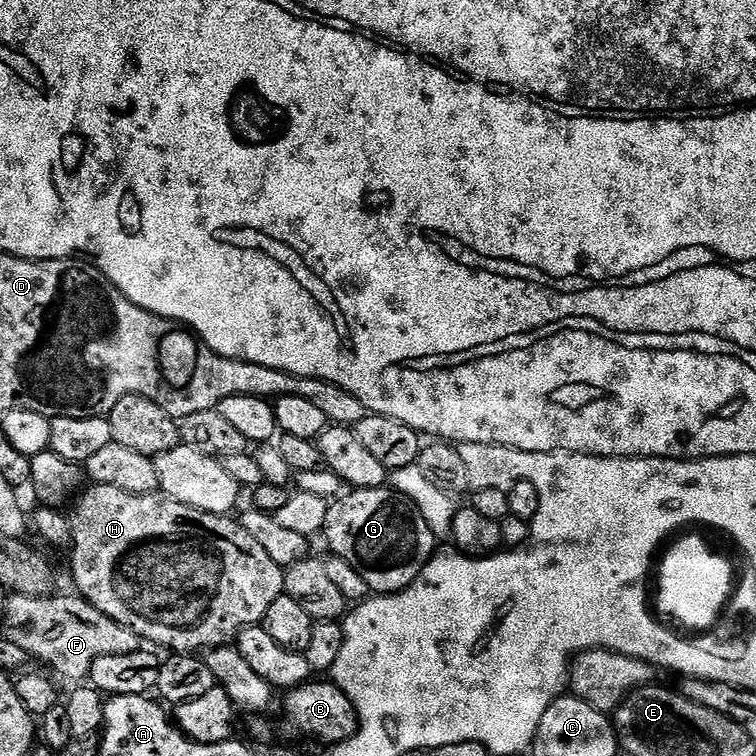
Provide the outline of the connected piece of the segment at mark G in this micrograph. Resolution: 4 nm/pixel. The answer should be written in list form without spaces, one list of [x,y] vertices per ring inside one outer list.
[[[391,487],[358,488],[333,499],[328,505],[328,517],[324,523],[323,535],[328,536],[331,555],[346,558],[362,578],[366,578],[369,589],[376,594],[401,592],[406,590],[422,574],[429,560],[438,551],[438,539],[431,532],[430,526],[416,508],[405,496]]]

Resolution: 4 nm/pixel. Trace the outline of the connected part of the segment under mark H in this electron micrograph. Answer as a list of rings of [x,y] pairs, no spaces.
[[[92,484],[89,489],[89,492],[84,490],[79,493],[80,505],[70,512],[72,522],[70,553],[72,552],[72,580],[76,583],[75,591],[85,600],[89,600],[95,608],[102,610],[102,614],[106,614],[114,622],[134,630],[149,645],[161,644],[162,647],[169,648],[167,651],[172,654],[200,654],[205,650],[223,648],[231,645],[243,628],[257,627],[263,621],[266,610],[270,610],[274,598],[284,595],[285,569],[280,568],[278,562],[274,562],[274,558],[266,554],[266,550],[262,550],[261,544],[251,534],[246,534],[239,519],[231,515],[219,516],[203,512],[194,506],[186,506],[177,500],[169,500],[163,494],[143,496],[126,490],[118,490],[118,486],[102,486],[101,484]]]

